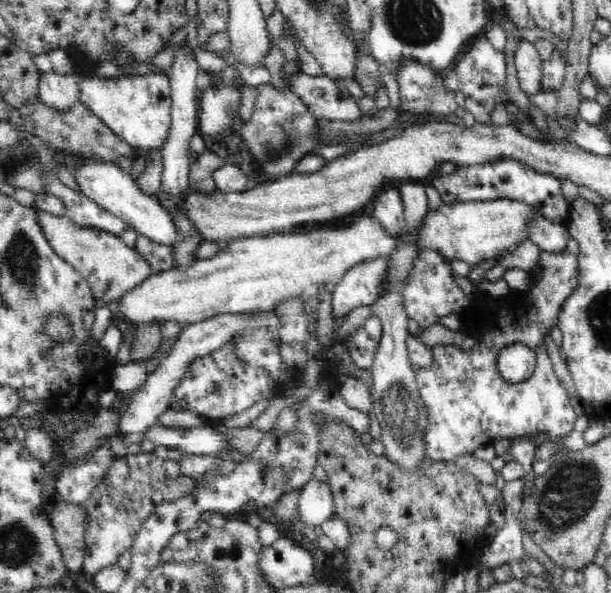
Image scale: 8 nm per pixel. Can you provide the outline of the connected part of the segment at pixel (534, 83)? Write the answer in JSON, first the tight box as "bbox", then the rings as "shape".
{"bbox":[514,40,543,95],"shape":[[[525,40],[519,42],[519,49],[514,55],[514,63],[521,90],[527,95],[541,92],[543,61],[532,42]]]}

